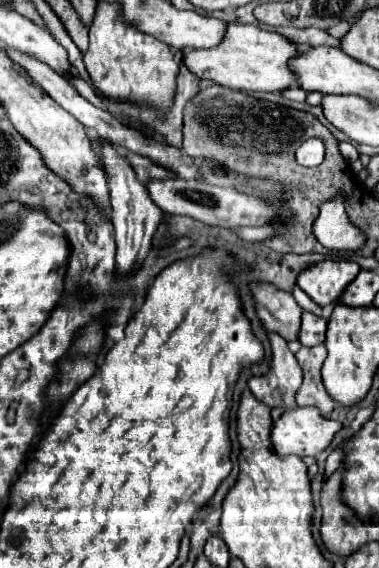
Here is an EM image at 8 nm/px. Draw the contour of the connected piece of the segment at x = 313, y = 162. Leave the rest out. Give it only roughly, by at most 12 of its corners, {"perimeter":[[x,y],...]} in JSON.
{"perimeter":[[308,139],[298,147],[298,164],[316,167],[324,160],[324,144]]}

